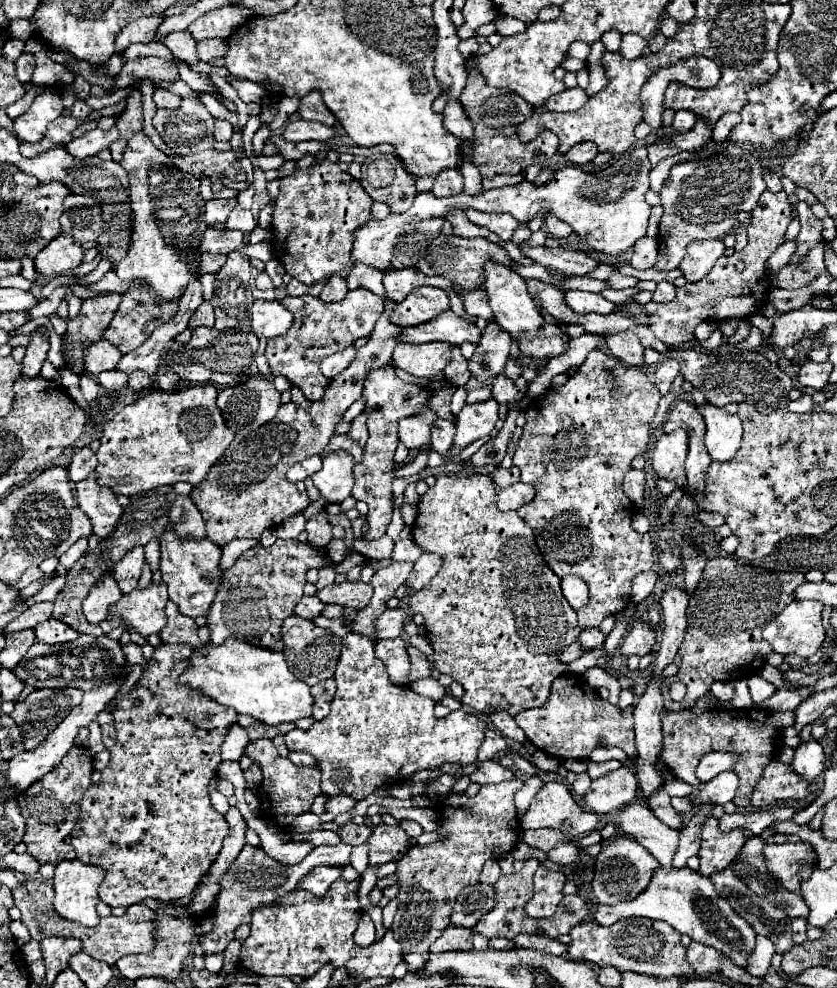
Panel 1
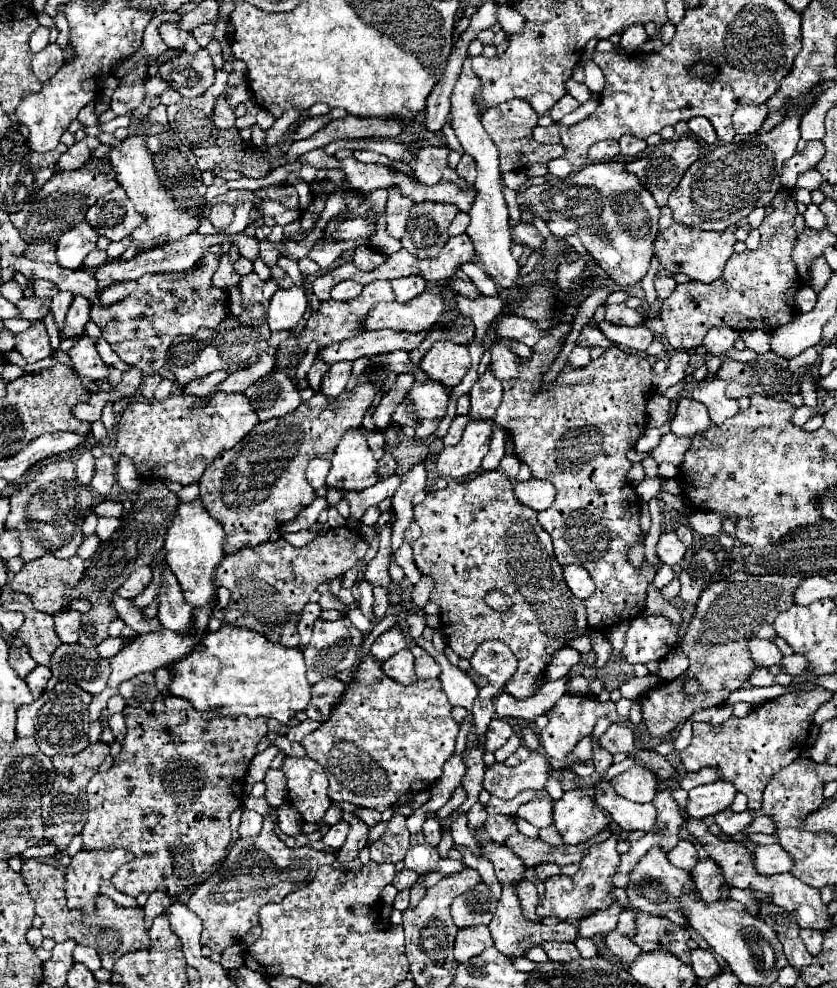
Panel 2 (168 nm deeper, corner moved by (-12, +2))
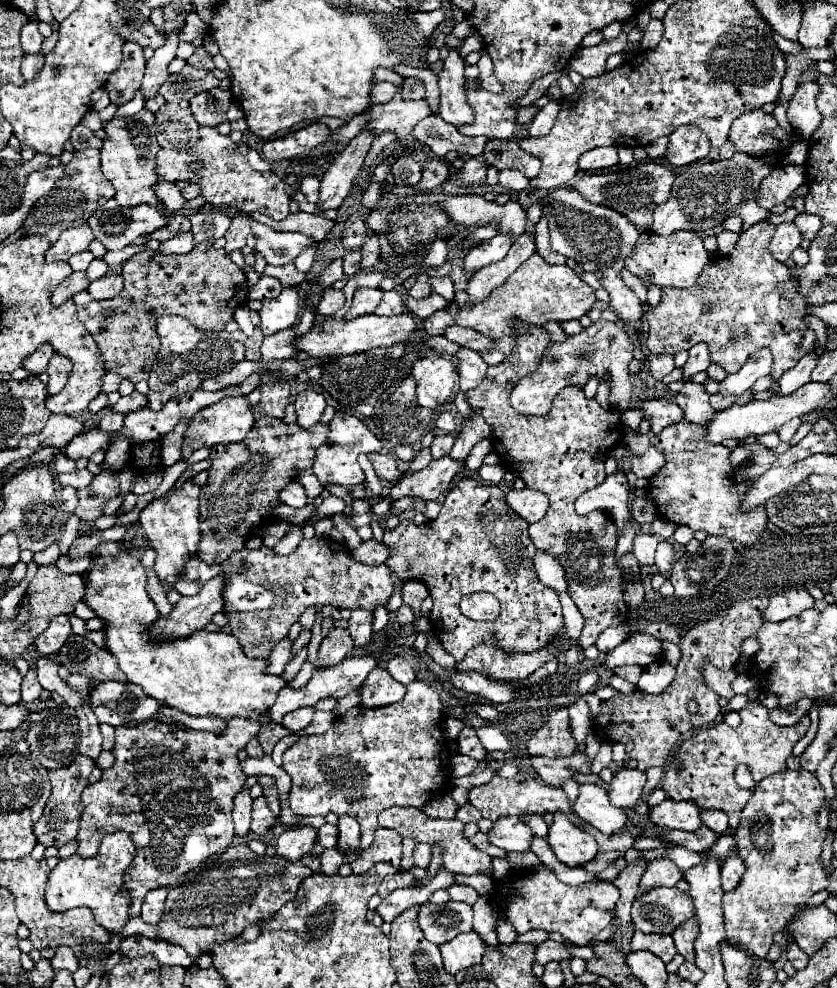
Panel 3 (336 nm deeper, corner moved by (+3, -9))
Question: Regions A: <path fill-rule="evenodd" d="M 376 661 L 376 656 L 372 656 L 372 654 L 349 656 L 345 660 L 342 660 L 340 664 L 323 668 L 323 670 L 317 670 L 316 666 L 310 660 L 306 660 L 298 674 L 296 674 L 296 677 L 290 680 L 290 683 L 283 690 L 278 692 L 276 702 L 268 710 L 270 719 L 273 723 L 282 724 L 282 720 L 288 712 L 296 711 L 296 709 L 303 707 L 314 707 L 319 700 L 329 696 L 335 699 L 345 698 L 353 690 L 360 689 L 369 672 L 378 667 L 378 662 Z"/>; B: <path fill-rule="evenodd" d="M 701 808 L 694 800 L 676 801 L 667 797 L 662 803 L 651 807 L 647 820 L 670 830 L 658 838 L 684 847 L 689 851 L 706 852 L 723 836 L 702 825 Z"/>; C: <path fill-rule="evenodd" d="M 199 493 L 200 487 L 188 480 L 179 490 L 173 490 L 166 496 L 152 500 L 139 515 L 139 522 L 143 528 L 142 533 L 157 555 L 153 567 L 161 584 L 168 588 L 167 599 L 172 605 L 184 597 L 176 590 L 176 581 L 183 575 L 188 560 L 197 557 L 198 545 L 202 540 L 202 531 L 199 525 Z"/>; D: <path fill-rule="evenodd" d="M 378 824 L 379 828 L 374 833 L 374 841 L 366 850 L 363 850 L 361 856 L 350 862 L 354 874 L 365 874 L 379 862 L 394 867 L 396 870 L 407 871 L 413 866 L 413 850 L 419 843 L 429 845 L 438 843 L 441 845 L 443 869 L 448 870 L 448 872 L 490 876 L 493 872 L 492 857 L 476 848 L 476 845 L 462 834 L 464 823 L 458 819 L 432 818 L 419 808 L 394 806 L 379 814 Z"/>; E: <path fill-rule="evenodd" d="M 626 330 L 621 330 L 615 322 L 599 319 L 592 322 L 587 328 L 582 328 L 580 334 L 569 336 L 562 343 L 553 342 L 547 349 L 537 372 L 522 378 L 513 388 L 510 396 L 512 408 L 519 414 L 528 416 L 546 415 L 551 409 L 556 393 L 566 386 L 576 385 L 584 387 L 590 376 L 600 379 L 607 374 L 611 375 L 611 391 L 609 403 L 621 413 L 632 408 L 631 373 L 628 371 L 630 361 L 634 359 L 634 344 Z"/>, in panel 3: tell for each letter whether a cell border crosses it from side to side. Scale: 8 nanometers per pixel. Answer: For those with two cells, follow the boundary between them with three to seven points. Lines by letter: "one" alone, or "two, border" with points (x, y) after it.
A: two, border (316, 669), (301, 688), (292, 688), (287, 684)
B: two, border (702, 825), (692, 831), (670, 829)
C: one
D: two, border (379, 827), (392, 828), (400, 836), (400, 869)
E: one

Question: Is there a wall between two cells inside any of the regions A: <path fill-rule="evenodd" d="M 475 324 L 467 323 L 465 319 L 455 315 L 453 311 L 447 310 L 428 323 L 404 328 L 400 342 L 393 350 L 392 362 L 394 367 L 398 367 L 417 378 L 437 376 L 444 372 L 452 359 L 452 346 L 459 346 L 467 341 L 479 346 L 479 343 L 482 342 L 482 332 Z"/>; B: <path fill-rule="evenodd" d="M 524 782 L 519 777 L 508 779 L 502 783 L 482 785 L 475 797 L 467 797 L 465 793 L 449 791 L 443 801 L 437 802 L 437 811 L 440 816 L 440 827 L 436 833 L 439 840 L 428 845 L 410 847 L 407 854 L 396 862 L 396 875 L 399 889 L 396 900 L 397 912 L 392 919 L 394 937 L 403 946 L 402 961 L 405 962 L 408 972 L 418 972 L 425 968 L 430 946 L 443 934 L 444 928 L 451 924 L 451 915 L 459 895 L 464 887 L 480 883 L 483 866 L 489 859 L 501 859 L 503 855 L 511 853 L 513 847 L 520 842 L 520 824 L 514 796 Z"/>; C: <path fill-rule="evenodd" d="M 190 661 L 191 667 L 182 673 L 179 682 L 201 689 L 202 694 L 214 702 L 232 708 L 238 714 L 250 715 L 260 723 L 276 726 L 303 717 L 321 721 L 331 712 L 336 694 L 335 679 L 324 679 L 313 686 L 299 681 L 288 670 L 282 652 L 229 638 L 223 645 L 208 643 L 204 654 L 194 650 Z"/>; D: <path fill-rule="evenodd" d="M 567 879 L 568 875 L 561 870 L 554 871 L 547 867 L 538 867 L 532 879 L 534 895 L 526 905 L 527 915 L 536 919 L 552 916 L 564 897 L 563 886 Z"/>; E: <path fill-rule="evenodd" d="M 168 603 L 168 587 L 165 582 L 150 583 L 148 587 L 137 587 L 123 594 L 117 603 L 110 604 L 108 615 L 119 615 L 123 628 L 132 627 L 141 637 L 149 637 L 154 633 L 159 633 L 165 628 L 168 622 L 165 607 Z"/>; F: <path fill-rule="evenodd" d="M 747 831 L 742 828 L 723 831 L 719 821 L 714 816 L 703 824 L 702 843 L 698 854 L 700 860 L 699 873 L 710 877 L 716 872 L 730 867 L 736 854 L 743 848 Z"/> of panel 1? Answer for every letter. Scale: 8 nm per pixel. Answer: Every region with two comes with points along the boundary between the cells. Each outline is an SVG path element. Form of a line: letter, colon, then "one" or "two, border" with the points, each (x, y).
A: two, border (400, 342), (419, 343), (443, 340), (448, 341), (452, 345)
B: one
C: two, border (310, 686), (309, 691), (313, 699), (311, 716)
D: one
E: one
F: one

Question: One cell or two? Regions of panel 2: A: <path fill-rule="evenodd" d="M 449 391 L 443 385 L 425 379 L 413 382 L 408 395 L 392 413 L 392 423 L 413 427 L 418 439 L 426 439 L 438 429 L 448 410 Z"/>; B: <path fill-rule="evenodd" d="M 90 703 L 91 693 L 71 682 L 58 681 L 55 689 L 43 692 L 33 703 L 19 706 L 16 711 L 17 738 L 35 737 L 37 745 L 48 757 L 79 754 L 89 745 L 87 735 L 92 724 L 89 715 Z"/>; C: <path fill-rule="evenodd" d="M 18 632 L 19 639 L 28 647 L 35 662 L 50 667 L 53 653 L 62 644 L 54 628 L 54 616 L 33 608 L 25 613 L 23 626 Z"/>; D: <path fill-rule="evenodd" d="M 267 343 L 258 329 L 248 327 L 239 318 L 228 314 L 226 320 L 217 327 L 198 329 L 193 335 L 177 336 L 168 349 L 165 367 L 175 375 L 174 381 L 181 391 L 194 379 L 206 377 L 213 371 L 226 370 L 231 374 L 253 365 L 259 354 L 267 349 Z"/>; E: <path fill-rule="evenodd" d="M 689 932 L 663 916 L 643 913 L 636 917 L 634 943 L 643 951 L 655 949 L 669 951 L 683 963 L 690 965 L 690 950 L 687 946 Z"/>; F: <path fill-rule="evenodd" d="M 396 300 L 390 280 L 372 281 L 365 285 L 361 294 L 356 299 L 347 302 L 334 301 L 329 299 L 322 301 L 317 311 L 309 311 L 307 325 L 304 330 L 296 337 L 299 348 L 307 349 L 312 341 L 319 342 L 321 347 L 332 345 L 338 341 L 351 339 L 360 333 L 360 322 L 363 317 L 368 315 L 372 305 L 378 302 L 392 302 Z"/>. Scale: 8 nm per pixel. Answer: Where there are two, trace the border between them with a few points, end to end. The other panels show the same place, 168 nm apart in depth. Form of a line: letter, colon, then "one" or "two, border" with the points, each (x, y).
A: one
B: one
C: one
D: one
E: one
F: one

